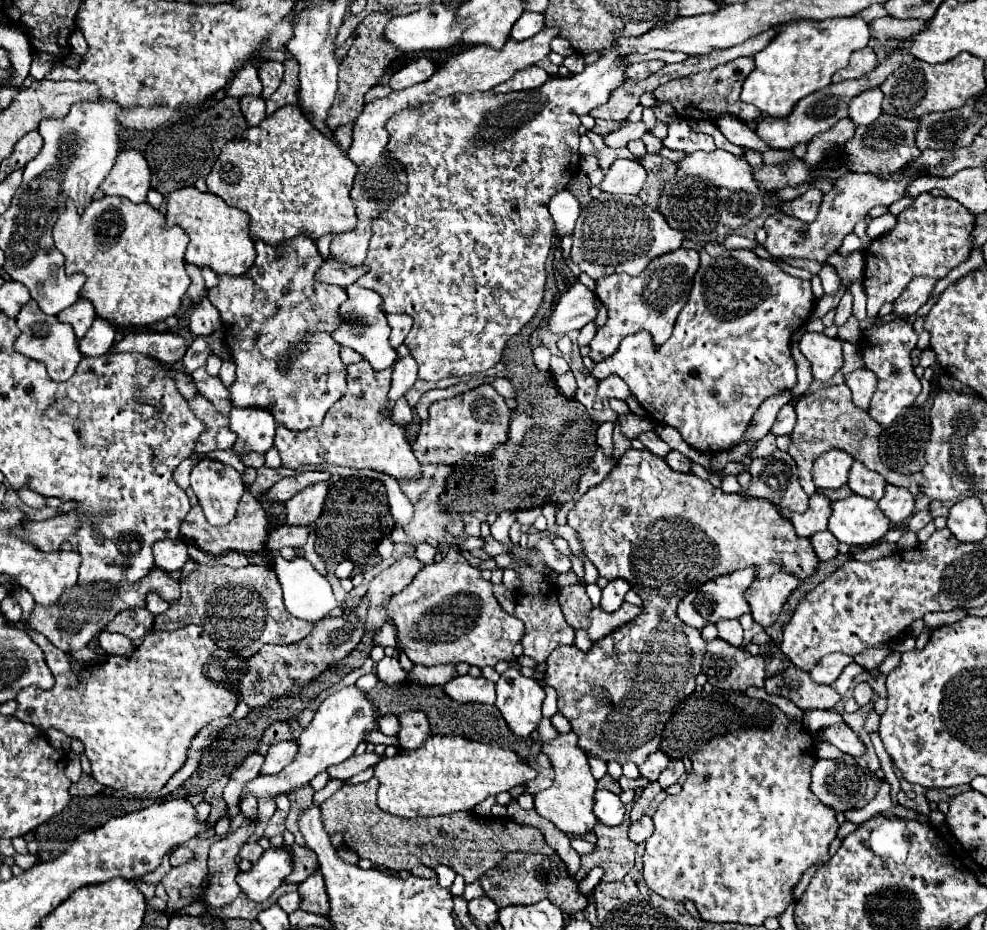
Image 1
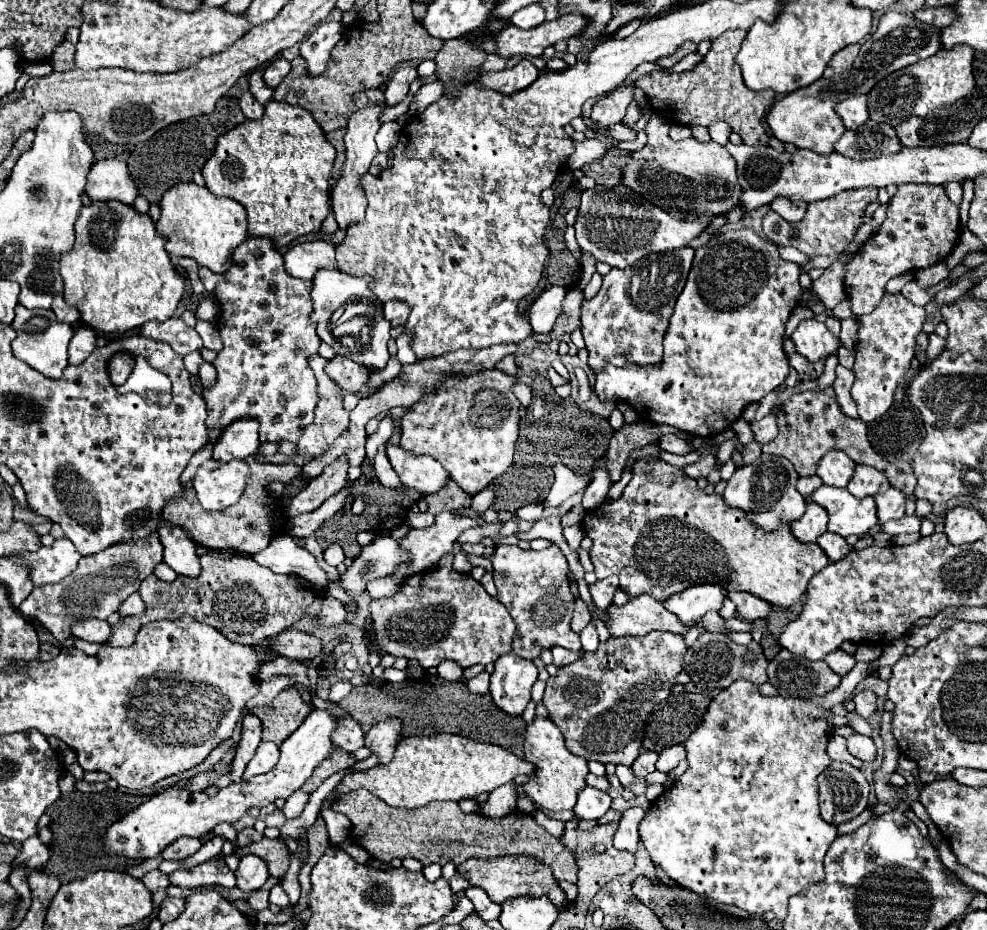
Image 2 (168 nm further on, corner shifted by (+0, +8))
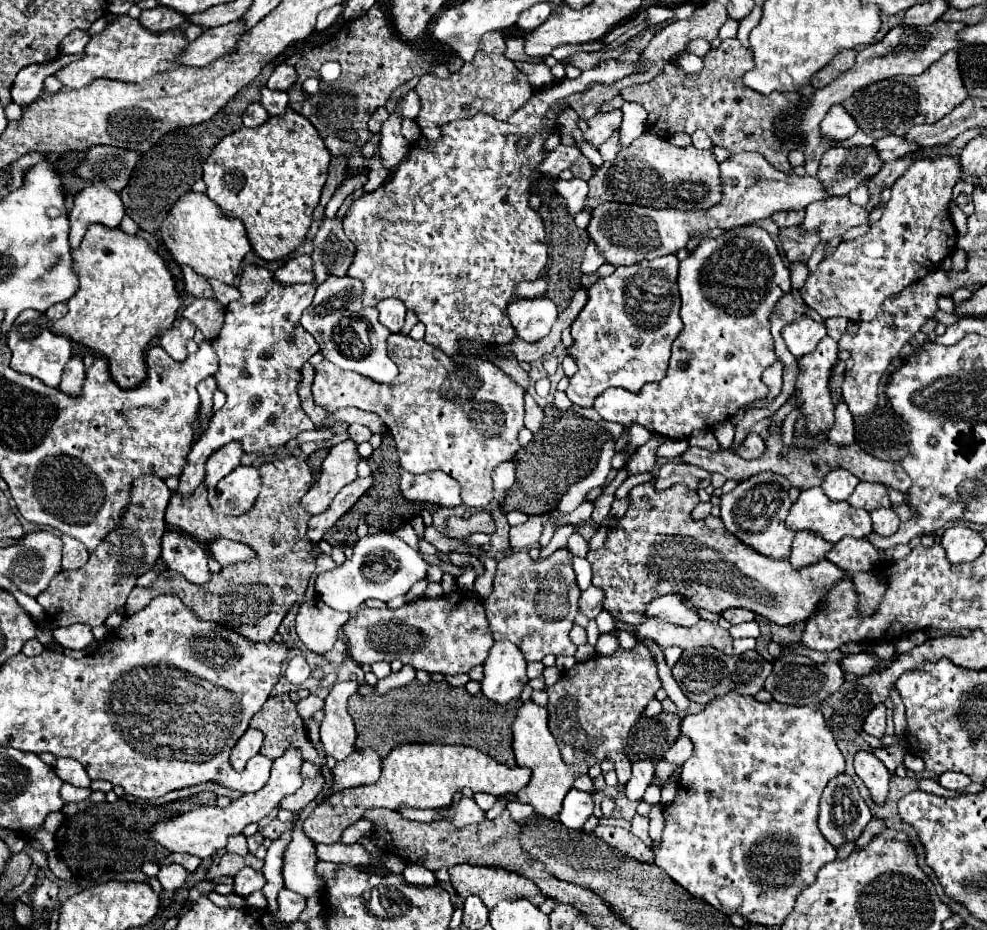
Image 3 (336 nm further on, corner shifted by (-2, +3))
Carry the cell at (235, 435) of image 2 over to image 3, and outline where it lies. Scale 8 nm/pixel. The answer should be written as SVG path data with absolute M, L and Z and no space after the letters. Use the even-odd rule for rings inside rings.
M235 441L225 445L223 449L215 451L205 465L205 487L215 487L225 475L229 475L235 467L239 467L239 459L241 459L243 451L241 445L237 445Z

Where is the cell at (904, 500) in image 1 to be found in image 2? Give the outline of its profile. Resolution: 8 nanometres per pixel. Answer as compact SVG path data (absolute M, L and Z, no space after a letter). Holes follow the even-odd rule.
M891 486L887 492L877 494L875 496L875 502L877 502L877 518L879 518L879 524L885 524L887 520L901 518L905 514L907 496L903 492L897 492L897 488Z

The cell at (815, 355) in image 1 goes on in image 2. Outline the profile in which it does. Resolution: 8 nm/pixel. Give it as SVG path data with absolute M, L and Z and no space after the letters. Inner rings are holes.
M803 320L799 328L791 334L795 348L811 362L819 362L831 354L837 354L841 342L833 336L823 322L817 320Z

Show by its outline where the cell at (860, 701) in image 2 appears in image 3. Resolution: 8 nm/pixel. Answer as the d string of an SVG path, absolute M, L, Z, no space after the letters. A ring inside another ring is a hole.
M879 703L865 719L863 731L873 735L873 737L883 737L885 735L885 705Z

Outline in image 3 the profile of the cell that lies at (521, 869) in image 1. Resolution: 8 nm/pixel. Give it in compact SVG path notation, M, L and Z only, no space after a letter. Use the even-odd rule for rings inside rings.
M463 863L451 867L449 875L457 895L477 895L487 909L501 899L527 899L533 905L541 905L547 899L531 881L499 867L473 867Z

